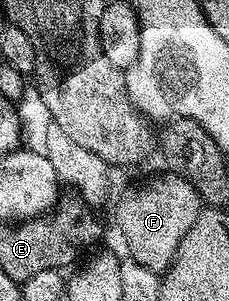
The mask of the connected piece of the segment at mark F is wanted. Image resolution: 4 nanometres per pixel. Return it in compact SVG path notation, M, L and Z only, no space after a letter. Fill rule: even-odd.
M164 172L161 178L152 178L141 186L132 186L116 202L116 226L124 237L124 246L128 249L127 257L133 262L150 268L155 274L163 275L172 266L174 256L178 252L178 244L182 244L182 236L194 228L194 220L198 220L202 209L202 199L197 190L178 174Z

